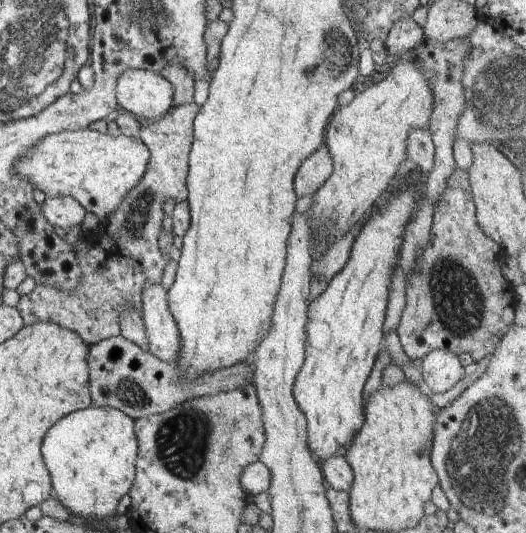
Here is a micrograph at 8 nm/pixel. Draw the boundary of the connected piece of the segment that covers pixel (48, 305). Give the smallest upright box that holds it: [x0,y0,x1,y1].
[17,102,200,346]

